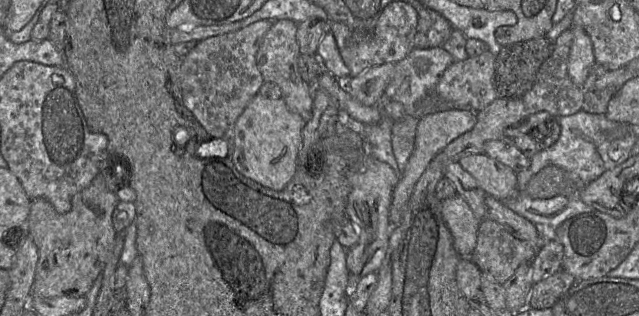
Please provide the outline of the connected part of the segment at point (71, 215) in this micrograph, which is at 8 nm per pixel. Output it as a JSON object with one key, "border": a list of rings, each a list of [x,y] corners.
{"border":[[[105,168],[91,184],[72,198],[71,210],[59,214],[49,201],[35,198],[30,201],[30,213],[23,236],[28,233],[38,249],[38,261],[31,295],[44,298],[84,297],[112,254],[116,231],[112,223],[113,211],[119,202],[107,188]]]}

